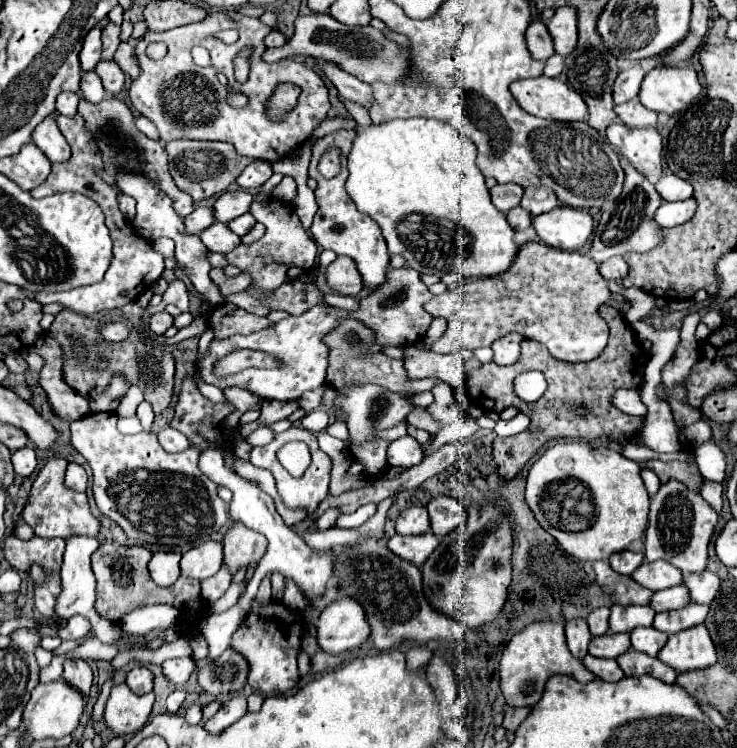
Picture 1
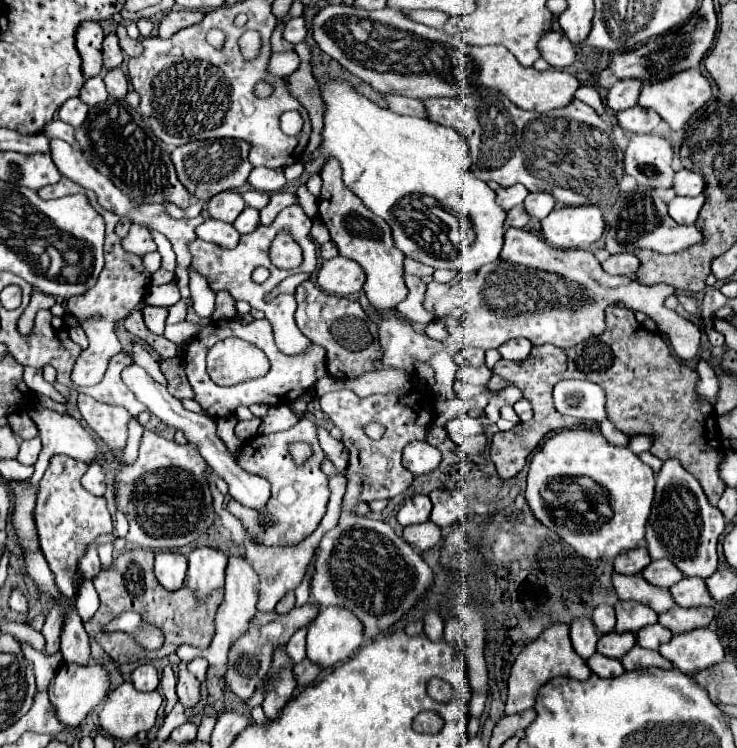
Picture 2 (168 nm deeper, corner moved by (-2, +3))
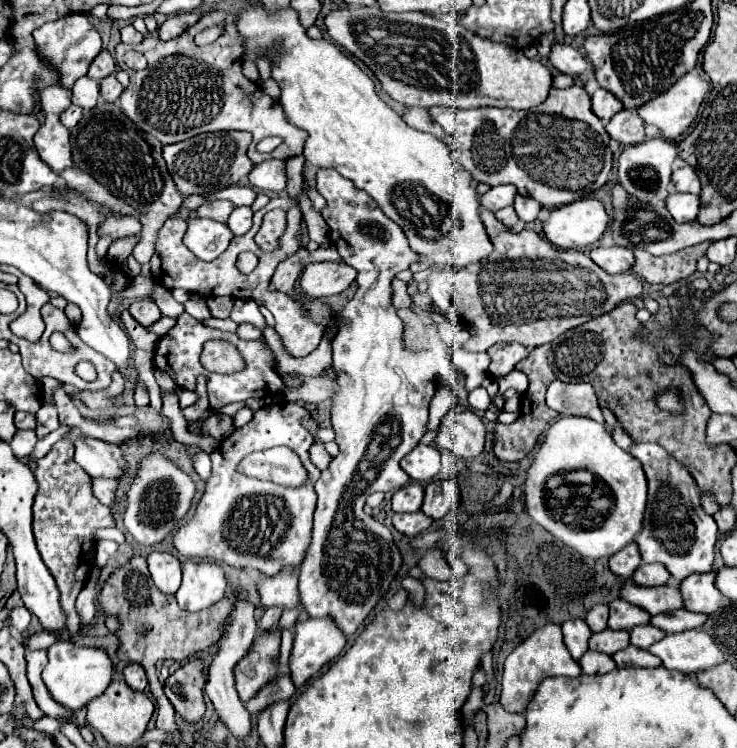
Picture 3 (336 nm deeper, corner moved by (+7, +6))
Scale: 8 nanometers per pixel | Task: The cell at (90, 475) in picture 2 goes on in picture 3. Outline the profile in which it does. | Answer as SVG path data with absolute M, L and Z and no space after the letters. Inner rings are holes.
M93 478L91 480L91 488L95 498L105 504L105 506L113 506L115 504L115 490L117 490L117 482L109 480L109 478Z

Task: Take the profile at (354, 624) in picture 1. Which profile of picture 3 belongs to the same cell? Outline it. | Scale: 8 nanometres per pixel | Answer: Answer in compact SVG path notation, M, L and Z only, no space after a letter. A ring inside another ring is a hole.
M307 618L295 624L297 636L289 658L295 686L305 684L327 662L337 658L345 648L345 634L333 618Z

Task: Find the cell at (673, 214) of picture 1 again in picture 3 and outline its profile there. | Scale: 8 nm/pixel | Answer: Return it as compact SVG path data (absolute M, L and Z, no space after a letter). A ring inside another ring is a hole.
M671 194L667 198L667 210L677 222L693 222L699 212L699 196L693 194Z

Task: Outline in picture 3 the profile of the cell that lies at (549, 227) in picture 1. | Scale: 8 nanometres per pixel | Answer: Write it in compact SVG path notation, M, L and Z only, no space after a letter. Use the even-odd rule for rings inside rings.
M585 198L551 210L543 220L543 232L561 250L583 250L601 238L607 222L609 216L603 204L595 198Z

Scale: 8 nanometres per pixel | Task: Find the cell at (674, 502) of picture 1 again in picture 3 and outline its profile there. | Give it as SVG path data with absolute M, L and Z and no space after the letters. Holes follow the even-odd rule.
M633 444L631 454L643 464L649 482L643 530L635 540L643 560L665 564L677 580L683 580L693 572L711 572L717 524L713 516L701 508L699 490L689 470L659 444Z

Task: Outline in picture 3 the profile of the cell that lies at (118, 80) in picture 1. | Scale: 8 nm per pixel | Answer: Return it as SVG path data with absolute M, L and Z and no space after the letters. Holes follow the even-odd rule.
M109 74L99 84L101 84L101 96L103 96L105 102L115 102L121 96L121 92L123 92L123 88L121 88L119 80L115 78L115 74Z

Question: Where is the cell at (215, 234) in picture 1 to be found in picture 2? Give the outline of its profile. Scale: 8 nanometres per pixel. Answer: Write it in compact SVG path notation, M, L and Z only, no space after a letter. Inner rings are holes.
M206 219L202 225L198 225L196 235L202 241L214 243L214 245L224 247L224 249L234 249L238 245L238 239L240 239L240 233L230 223L214 221L214 219Z

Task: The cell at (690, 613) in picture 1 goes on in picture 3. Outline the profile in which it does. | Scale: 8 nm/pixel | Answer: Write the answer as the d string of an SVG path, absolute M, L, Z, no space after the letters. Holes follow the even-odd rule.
M679 608L675 612L657 614L651 618L651 624L665 630L665 632L685 632L691 628L699 628L707 620L707 614L697 614L685 608Z

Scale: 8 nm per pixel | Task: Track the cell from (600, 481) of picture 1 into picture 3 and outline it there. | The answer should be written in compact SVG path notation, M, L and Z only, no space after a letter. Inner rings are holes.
M561 416L559 420L555 420L545 432L543 442L535 450L533 462L527 468L527 514L563 544L587 558L609 558L629 542L633 542L643 528L645 502L647 480L641 462L619 448L605 426L589 418ZM573 470L591 472L595 476L595 490L591 492L591 496L575 496L571 500L555 498L545 486L547 478L553 474L569 474Z

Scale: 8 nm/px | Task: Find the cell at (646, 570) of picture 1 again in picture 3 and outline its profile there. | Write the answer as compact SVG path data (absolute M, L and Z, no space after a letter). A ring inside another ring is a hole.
M641 562L633 574L633 582L641 584L641 586L663 586L665 582L669 582L669 578L671 578L671 574L659 562L653 562L653 564Z

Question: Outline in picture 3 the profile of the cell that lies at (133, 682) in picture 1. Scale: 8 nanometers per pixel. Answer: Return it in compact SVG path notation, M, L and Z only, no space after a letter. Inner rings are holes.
M127 664L123 670L125 682L133 688L133 690L143 690L147 686L147 676L145 670L141 668L141 664Z

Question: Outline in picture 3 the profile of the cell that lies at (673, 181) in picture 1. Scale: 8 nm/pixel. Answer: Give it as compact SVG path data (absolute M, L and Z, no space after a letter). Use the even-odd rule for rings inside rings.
M683 166L683 168L675 170L671 178L673 178L673 186L677 192L691 192L691 194L701 192L701 182L691 166Z

